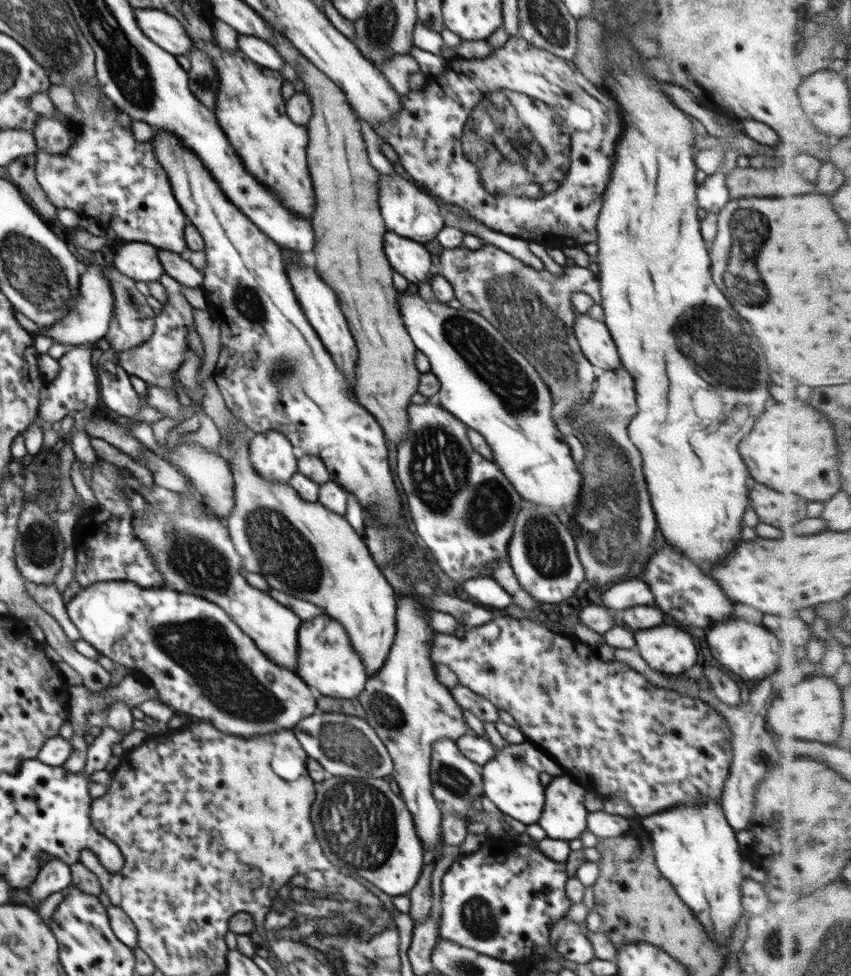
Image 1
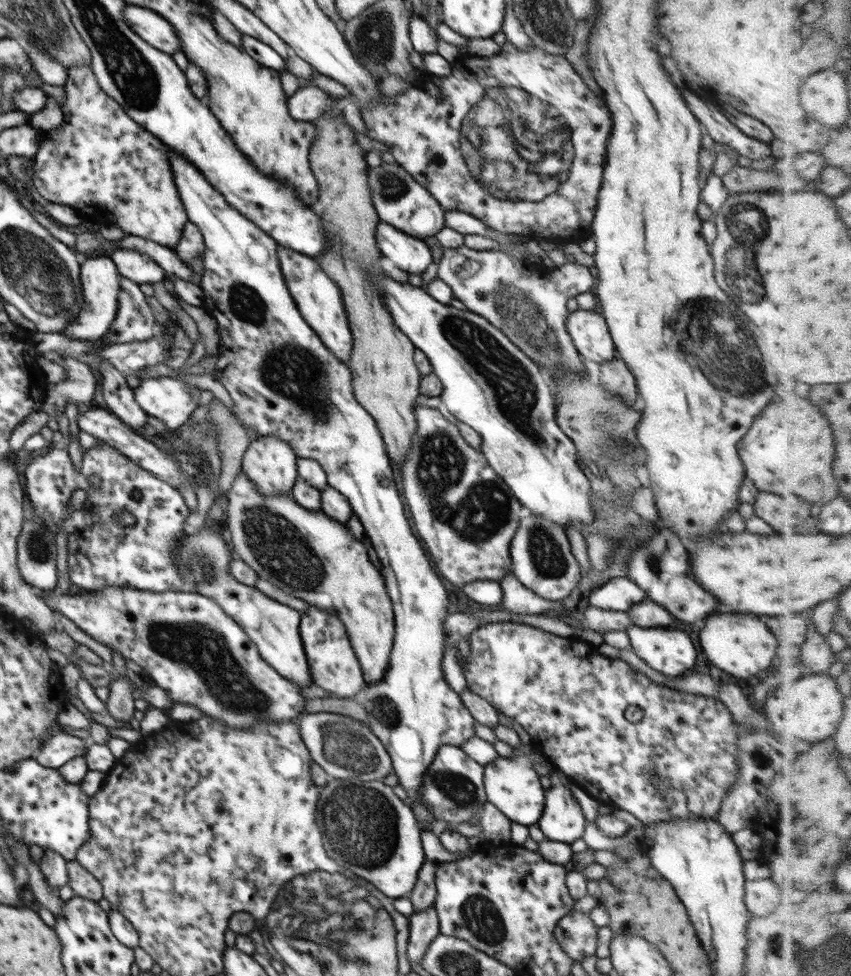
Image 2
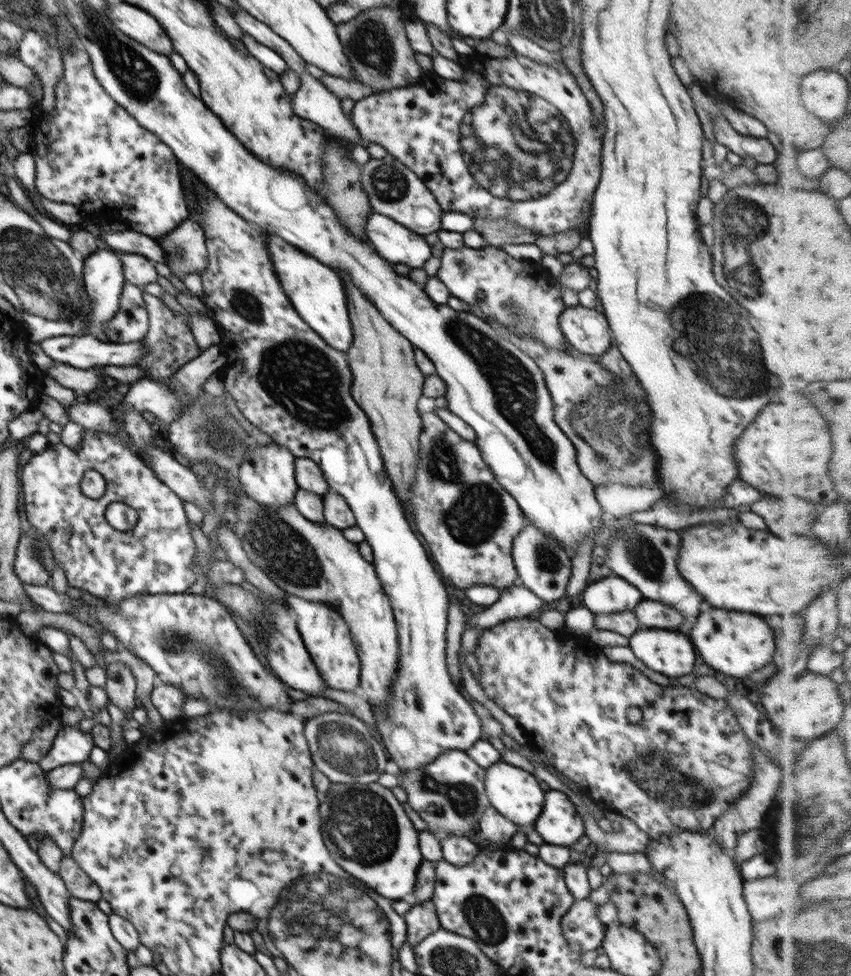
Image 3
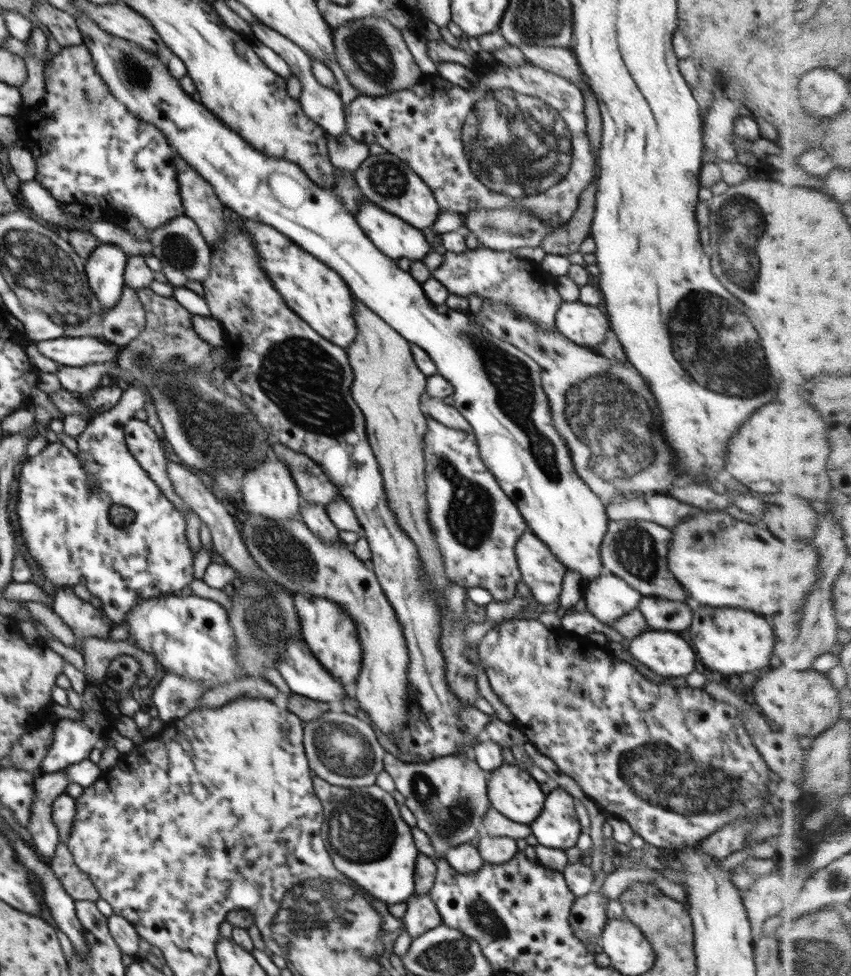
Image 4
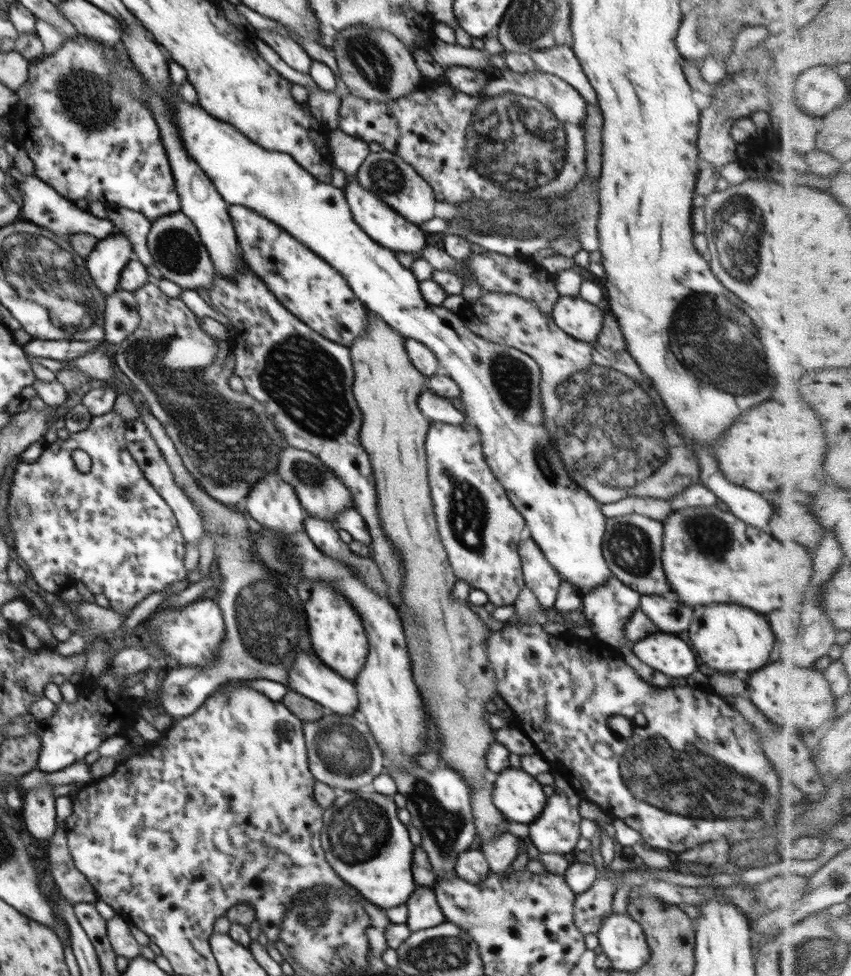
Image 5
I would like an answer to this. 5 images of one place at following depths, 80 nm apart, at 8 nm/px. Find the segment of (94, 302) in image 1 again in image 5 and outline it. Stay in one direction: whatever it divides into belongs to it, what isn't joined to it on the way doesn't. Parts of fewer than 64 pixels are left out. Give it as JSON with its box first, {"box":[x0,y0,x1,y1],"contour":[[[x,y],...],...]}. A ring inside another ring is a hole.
{"box":[85,230,134,297],"contour":[[[118,230],[96,244],[85,261],[85,268],[105,297],[119,289],[121,272],[134,254],[132,243]]]}

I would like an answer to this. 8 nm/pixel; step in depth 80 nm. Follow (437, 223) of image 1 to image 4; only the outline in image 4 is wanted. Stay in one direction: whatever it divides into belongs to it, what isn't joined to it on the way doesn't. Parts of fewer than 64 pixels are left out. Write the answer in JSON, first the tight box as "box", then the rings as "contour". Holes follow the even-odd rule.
{"box":[355,152,441,232],"contour":[[[388,152],[371,154],[355,171],[355,178],[360,192],[370,203],[382,211],[398,216],[420,231],[429,232],[441,212],[433,193],[424,181],[405,162]]]}

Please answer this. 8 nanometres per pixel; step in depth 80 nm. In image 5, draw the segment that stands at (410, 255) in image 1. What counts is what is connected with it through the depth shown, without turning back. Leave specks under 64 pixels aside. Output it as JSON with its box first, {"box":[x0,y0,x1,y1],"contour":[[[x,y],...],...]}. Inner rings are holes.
{"box":[343,175,428,257],"contour":[[[356,175],[348,180],[343,188],[344,198],[350,208],[354,220],[380,247],[388,248],[395,254],[397,252],[412,253],[415,257],[420,257],[421,250],[427,244],[428,235],[421,230],[419,225],[408,222],[403,216],[398,215],[390,206],[381,199],[374,197],[374,192],[366,191],[360,187]]]}

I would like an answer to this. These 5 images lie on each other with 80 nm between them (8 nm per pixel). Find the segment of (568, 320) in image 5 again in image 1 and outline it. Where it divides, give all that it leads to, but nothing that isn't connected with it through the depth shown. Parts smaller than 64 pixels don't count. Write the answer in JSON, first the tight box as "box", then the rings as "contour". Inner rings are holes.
{"box":[574,313,621,371],"contour":[[[576,313],[574,330],[584,356],[594,365],[605,371],[621,367],[617,346],[604,322],[584,313]]]}

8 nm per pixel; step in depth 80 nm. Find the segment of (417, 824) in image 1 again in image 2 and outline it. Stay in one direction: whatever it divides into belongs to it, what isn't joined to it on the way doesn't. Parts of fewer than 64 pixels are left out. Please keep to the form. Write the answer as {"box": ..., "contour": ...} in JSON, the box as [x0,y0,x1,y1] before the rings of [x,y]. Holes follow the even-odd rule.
{"box":[167,148,478,828],"contour":[[[168,148],[167,155],[169,156],[170,169],[172,169],[172,173],[174,173],[174,183],[178,188],[178,195],[184,204],[184,209],[186,209],[188,221],[194,223],[199,228],[205,243],[205,252],[202,257],[203,273],[201,274],[201,283],[199,284],[203,290],[203,308],[208,312],[210,317],[216,320],[221,335],[220,354],[218,354],[218,360],[216,366],[212,370],[212,375],[222,382],[224,388],[226,388],[228,394],[230,394],[233,404],[231,409],[242,421],[242,424],[245,424],[245,426],[248,426],[251,430],[255,430],[260,436],[272,435],[285,440],[292,447],[297,457],[314,459],[322,465],[322,468],[327,474],[328,485],[338,489],[348,499],[350,506],[353,508],[353,512],[359,517],[363,524],[366,534],[365,541],[369,541],[370,544],[372,544],[383,566],[383,570],[380,572],[383,574],[386,590],[393,604],[395,639],[393,640],[392,656],[390,656],[390,668],[386,670],[386,678],[382,678],[380,684],[367,686],[368,689],[366,690],[366,696],[364,696],[363,707],[368,714],[367,726],[372,730],[372,733],[382,741],[382,744],[391,756],[391,761],[393,762],[392,772],[398,776],[399,786],[402,787],[402,789],[406,791],[406,795],[410,797],[408,805],[415,812],[415,817],[419,822],[419,826],[424,828],[423,826],[433,818],[429,812],[429,808],[422,804],[420,796],[420,787],[422,787],[424,772],[428,770],[428,766],[432,764],[438,749],[442,745],[460,747],[461,744],[466,743],[469,738],[476,736],[475,727],[476,724],[478,724],[474,717],[470,715],[470,712],[468,712],[468,708],[463,705],[459,694],[446,683],[444,671],[442,671],[443,652],[445,650],[445,638],[447,636],[444,632],[443,624],[446,615],[452,612],[448,607],[448,592],[446,592],[440,578],[436,575],[436,572],[434,572],[427,551],[420,545],[420,542],[416,539],[414,533],[412,533],[408,518],[406,518],[406,514],[404,514],[404,504],[402,504],[402,498],[400,498],[400,492],[398,492],[398,486],[396,486],[391,460],[386,456],[384,439],[382,438],[374,418],[372,418],[372,416],[366,412],[366,409],[355,399],[351,370],[348,364],[342,362],[333,352],[330,352],[329,348],[326,348],[326,345],[320,340],[320,336],[318,336],[314,330],[312,330],[312,327],[304,321],[302,314],[298,311],[298,308],[296,308],[293,296],[286,286],[284,276],[282,276],[279,258],[276,254],[278,244],[266,234],[266,232],[263,232],[260,227],[250,222],[250,220],[247,220],[240,212],[234,210],[232,206],[229,206],[224,196],[222,196],[212,184],[208,184],[208,180],[205,180],[202,173],[198,172],[198,168],[194,168],[194,165],[188,159],[185,159],[182,155],[170,148]]]}

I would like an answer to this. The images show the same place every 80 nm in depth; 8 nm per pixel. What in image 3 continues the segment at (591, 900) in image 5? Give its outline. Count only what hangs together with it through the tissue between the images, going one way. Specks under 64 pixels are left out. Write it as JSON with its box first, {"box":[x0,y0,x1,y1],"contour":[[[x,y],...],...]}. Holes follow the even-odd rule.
{"box":[561,898,606,955],"contour":[[[588,898],[576,900],[561,920],[568,946],[582,955],[587,950],[596,950],[604,940],[606,927],[598,919],[597,908]]]}

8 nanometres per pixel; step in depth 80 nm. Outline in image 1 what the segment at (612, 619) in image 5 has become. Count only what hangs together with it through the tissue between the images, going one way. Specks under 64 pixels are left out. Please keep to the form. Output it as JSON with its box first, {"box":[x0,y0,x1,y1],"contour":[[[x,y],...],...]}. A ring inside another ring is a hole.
{"box":[601,579,655,611],"contour":[[[638,579],[619,581],[605,591],[601,598],[605,606],[614,611],[655,603],[652,591],[644,581]]]}

